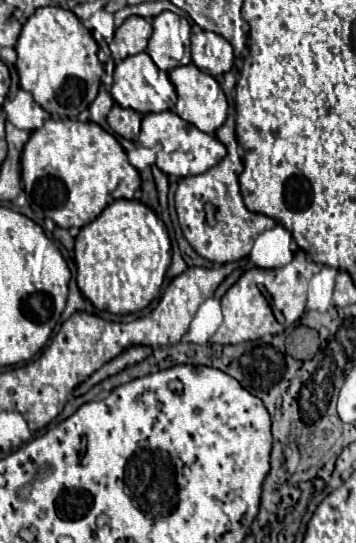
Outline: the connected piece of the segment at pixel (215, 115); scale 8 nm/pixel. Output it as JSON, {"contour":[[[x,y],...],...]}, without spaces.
{"contour":[[[193,63],[169,71],[169,79],[177,87],[177,115],[187,123],[193,123],[197,129],[213,135],[227,119],[227,99],[221,99],[219,83],[209,73],[197,69]]]}

